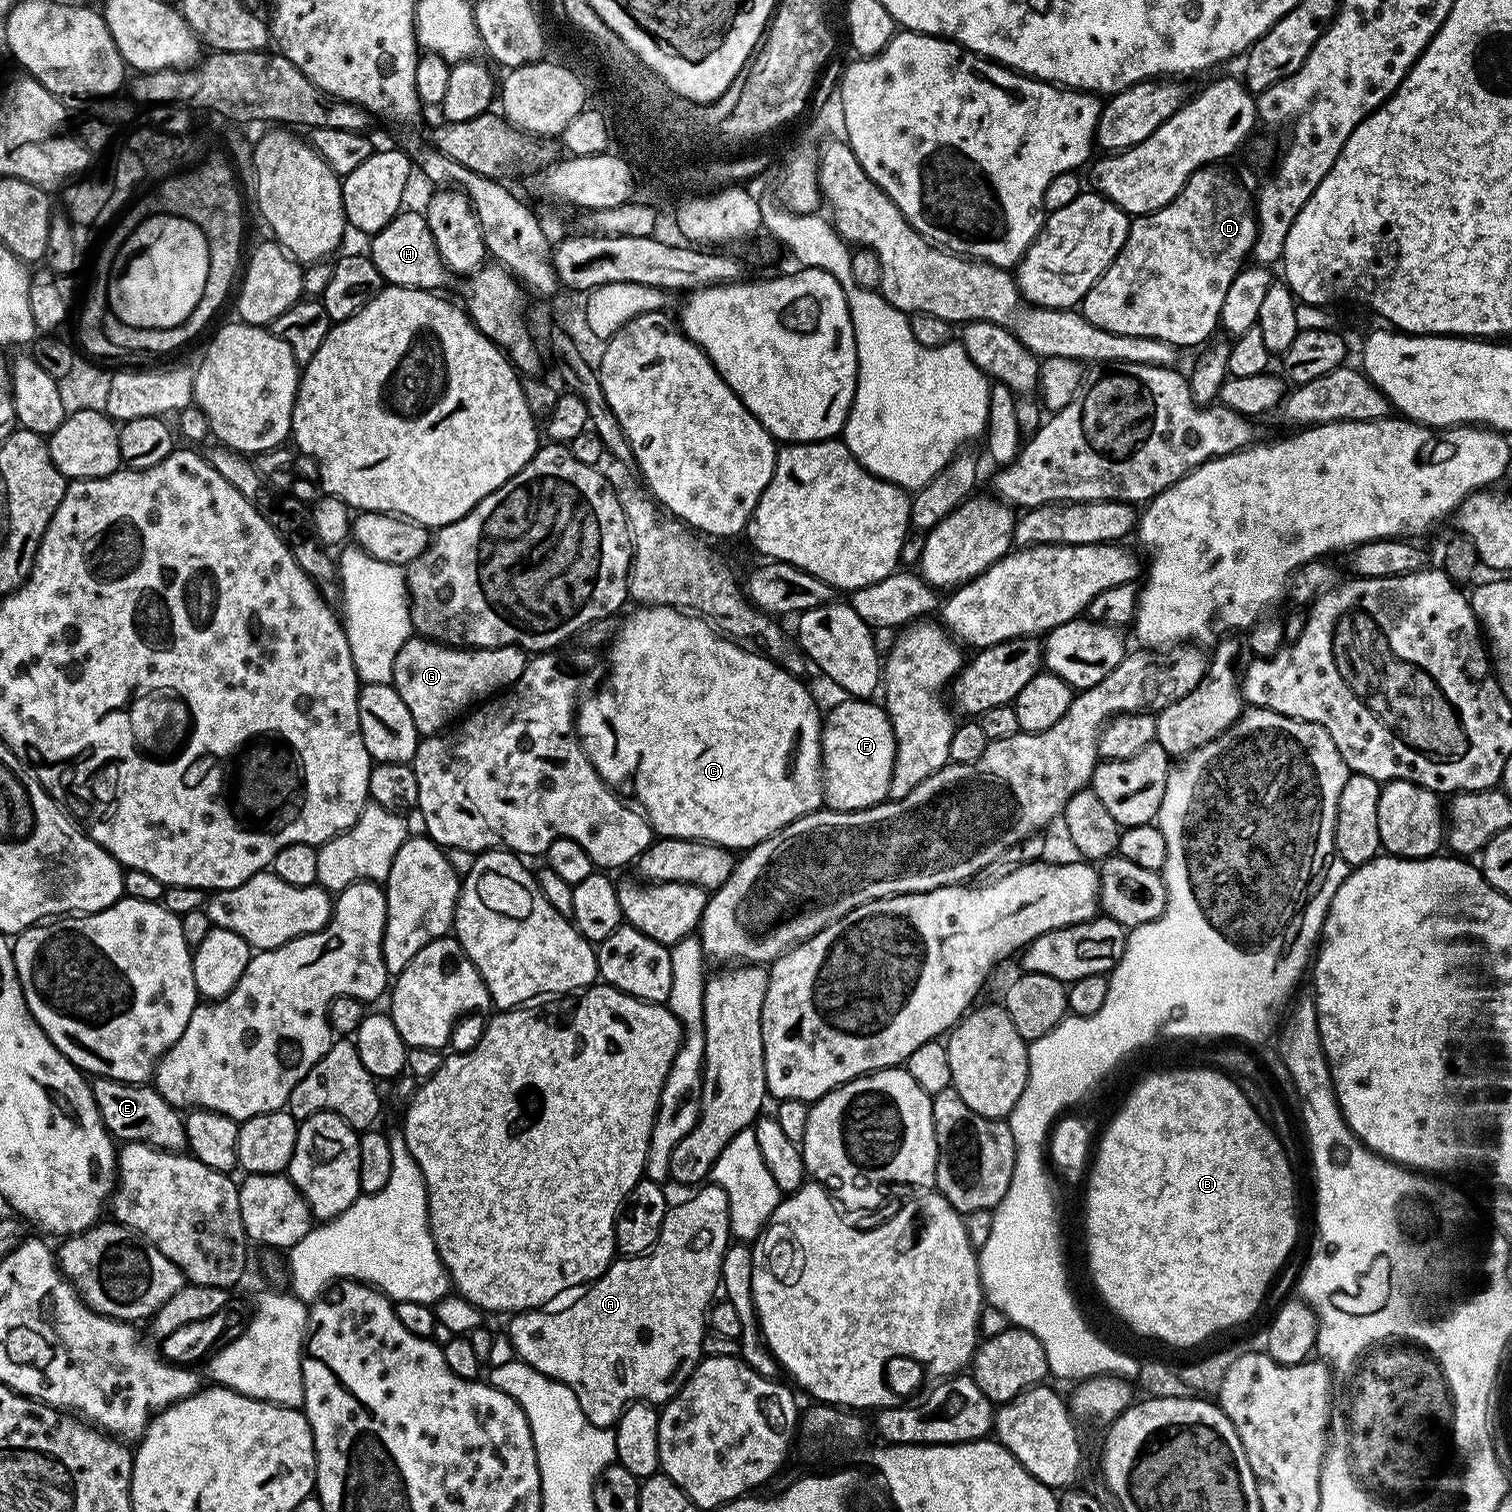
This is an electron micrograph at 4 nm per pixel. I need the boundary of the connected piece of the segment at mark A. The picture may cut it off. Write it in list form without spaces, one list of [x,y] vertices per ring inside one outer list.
[[[704,1186],[693,1194],[689,1200],[684,1200],[681,1204],[673,1203],[668,1209],[666,1218],[662,1222],[662,1230],[656,1244],[645,1252],[642,1256],[626,1256],[613,1259],[612,1265],[601,1274],[597,1280],[583,1289],[584,1296],[580,1296],[573,1302],[569,1308],[560,1308],[557,1312],[548,1312],[552,1310],[533,1310],[530,1312],[517,1312],[511,1317],[508,1324],[508,1340],[512,1343],[512,1348],[517,1357],[529,1364],[534,1370],[546,1374],[552,1380],[562,1382],[574,1390],[574,1398],[578,1398],[578,1406],[594,1422],[594,1426],[599,1428],[612,1428],[619,1420],[624,1409],[630,1404],[643,1402],[653,1406],[663,1406],[687,1384],[688,1379],[692,1377],[692,1372],[696,1365],[700,1363],[705,1355],[704,1349],[704,1330],[706,1332],[706,1321],[709,1319],[709,1309],[714,1304],[712,1295],[718,1292],[722,1281],[720,1278],[720,1267],[725,1250],[730,1243],[730,1229],[728,1227],[728,1199],[721,1188],[715,1186]]]

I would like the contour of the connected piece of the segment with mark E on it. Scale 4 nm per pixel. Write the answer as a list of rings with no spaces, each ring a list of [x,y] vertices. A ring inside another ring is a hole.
[[[96,1078],[91,1081],[94,1102],[106,1130],[117,1141],[148,1144],[166,1152],[184,1152],[188,1147],[184,1116],[151,1083],[123,1084],[117,1080]]]

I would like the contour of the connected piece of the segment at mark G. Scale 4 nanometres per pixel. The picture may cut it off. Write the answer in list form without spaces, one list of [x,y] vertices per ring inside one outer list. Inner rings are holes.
[[[410,638],[398,650],[398,658],[394,658],[391,685],[398,698],[406,702],[406,710],[410,710],[410,718],[414,718],[421,737],[435,736],[477,702],[511,688],[528,661],[525,649],[515,644],[501,648],[453,648],[423,638]]]

